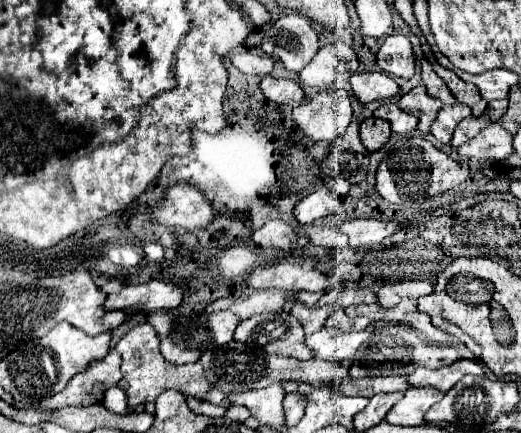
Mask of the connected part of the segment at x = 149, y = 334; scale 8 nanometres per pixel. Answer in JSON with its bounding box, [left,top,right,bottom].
[114,324,212,408]

